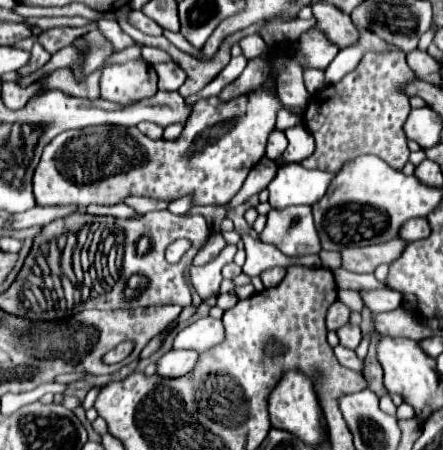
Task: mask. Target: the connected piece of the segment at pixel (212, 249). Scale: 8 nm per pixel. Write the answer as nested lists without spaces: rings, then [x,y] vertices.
[[[213,233],[211,237],[209,237],[209,241],[207,241],[207,245],[195,255],[195,259],[193,259],[193,265],[207,265],[209,261],[213,261],[219,253],[221,253],[221,249],[225,247],[227,243],[225,243],[225,239],[223,239],[223,235],[221,233]]]

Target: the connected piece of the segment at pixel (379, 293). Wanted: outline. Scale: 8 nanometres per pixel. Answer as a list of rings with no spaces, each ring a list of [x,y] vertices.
[[[361,289],[359,291],[361,299],[363,299],[363,305],[371,309],[371,313],[381,313],[381,311],[391,311],[391,309],[397,309],[401,307],[401,293],[393,291],[393,289],[371,289],[371,291],[365,291]]]

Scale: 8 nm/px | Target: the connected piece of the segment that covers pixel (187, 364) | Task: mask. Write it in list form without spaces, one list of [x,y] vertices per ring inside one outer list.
[[[171,349],[157,361],[157,375],[161,375],[161,377],[181,377],[181,375],[185,375],[193,369],[195,361],[197,361],[197,353]]]

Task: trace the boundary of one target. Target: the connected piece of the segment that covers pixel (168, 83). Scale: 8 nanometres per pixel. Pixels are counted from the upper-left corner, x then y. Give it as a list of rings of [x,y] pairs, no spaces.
[[[173,61],[157,63],[157,65],[153,65],[153,69],[157,71],[161,91],[177,91],[185,81],[185,71]]]

